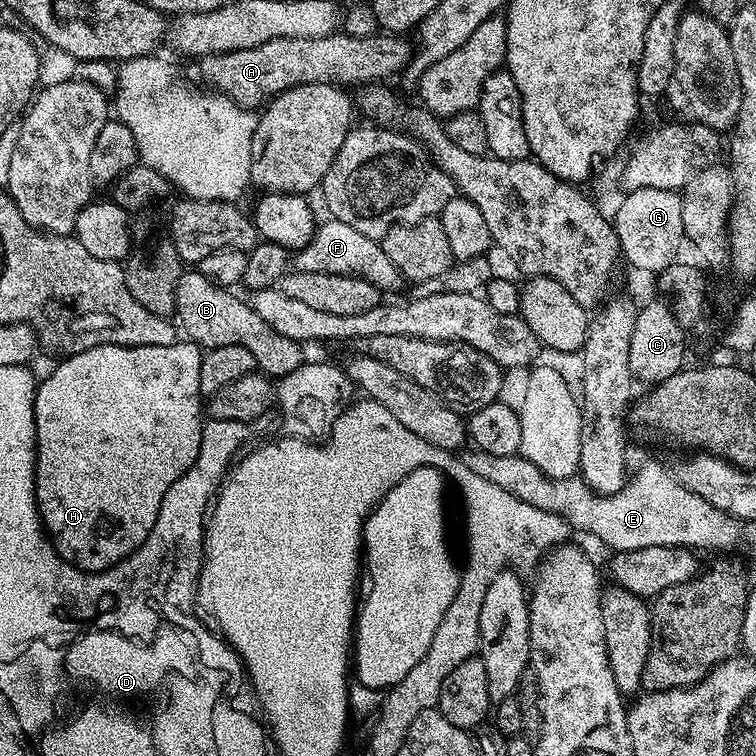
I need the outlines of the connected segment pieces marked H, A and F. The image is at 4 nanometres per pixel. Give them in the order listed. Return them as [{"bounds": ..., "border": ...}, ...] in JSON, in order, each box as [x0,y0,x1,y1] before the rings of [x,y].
[{"bounds":[34,342,204,572],"border":[[[177,342],[170,346],[114,346],[103,344],[85,352],[61,359],[60,365],[45,380],[39,381],[34,402],[34,422],[36,423],[36,509],[40,512],[40,522],[44,525],[47,539],[53,553],[61,556],[67,564],[84,572],[104,572],[128,556],[146,538],[158,518],[163,495],[180,475],[186,474],[198,458],[199,444],[202,442],[204,424],[202,416],[202,393],[200,390],[200,357],[202,348],[193,342]]]},{"bounds":[199,30,410,110],"border":[[[337,30],[322,38],[274,38],[253,48],[218,52],[199,61],[200,76],[209,89],[229,97],[241,108],[256,110],[269,98],[296,84],[332,81],[340,86],[380,82],[408,67],[410,44],[400,34],[377,34],[366,38],[347,36]]]},{"bounds":[295,218,402,294],"border":[[[331,218],[325,219],[325,221],[325,224],[324,221],[317,223],[316,232],[310,238],[310,242],[306,242],[306,246],[295,253],[295,271],[313,272],[314,274],[338,274],[339,276],[361,276],[363,280],[380,289],[381,293],[388,294],[388,292],[399,290],[400,284],[402,285],[401,274],[394,266],[394,262],[390,262],[390,258],[386,258],[379,242],[358,234],[358,230],[354,230],[354,226],[346,226],[346,222],[338,222]]]}]

